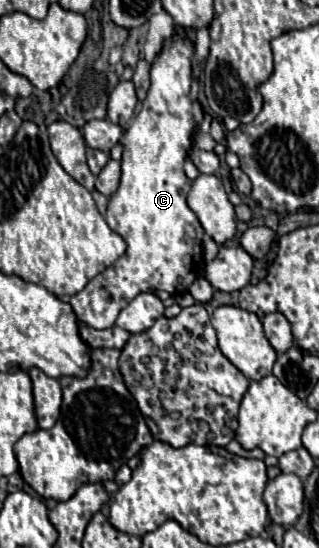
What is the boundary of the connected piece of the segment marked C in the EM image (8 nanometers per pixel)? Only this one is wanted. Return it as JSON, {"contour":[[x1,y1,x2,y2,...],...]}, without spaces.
{"contour":[[178,32,154,58,150,64,148,96,120,142,124,148,122,178,118,190,110,196,106,222,124,238,128,250,110,268,92,278,82,292,70,298,78,320,92,328,104,330,114,326,122,310,122,298,128,302,148,290,184,294,192,282,204,274,206,264,200,248,204,230,186,204,192,180,184,174,192,136,204,120,202,106,190,98,194,48,194,42]]}

